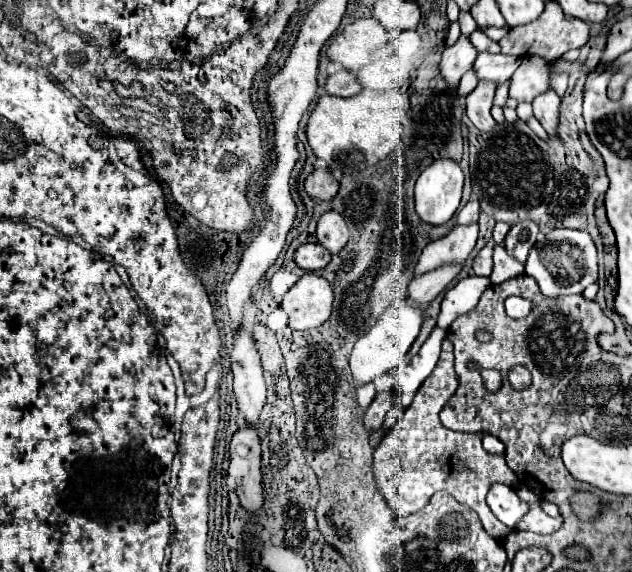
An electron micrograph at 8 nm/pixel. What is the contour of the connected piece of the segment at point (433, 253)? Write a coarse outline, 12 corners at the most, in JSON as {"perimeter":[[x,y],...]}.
{"perimeter":[[477,224],[457,226],[429,242],[413,278],[445,264],[463,266],[475,248]]}

